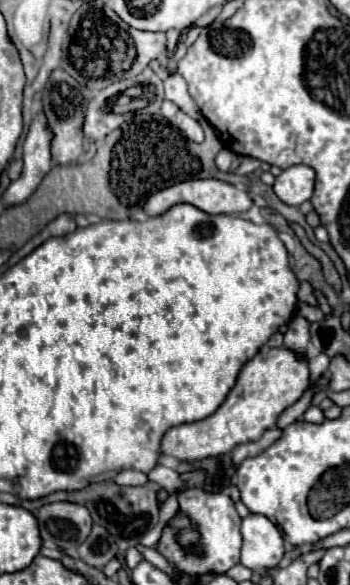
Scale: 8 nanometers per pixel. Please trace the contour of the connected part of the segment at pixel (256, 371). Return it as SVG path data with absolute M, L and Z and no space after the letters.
M262 348L250 362L244 364L236 386L230 390L224 404L208 418L180 424L168 430L162 438L162 454L178 460L202 460L208 456L228 454L234 446L256 442L266 428L272 428L278 416L300 400L304 390L310 388L308 358L298 356L290 348Z

